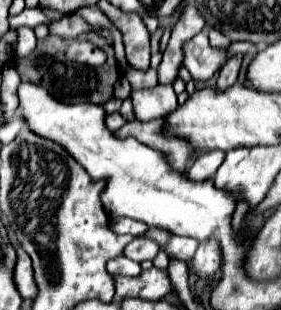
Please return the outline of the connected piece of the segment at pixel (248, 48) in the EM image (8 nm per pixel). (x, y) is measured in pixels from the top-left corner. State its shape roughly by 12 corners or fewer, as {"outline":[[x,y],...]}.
{"outline":[[250,42],[232,43],[227,52],[229,56],[245,54],[238,82],[246,84],[247,66],[257,54],[256,47]]}

